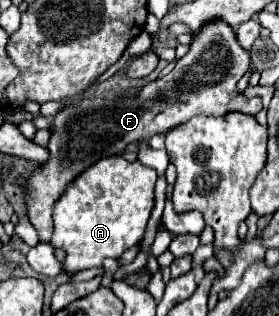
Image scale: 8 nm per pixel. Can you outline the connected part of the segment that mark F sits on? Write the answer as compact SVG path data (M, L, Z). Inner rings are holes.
M210 22L198 32L188 54L176 60L174 70L164 78L148 82L136 96L114 100L70 96L60 100L64 108L50 118L50 140L46 144L50 156L28 176L28 184L24 186L28 218L40 242L50 242L52 206L66 192L66 186L102 156L122 154L128 144L142 142L154 134L166 134L198 114L258 114L262 110L260 100L248 100L236 92L238 80L248 70L250 54L234 40L234 30L224 22Z

